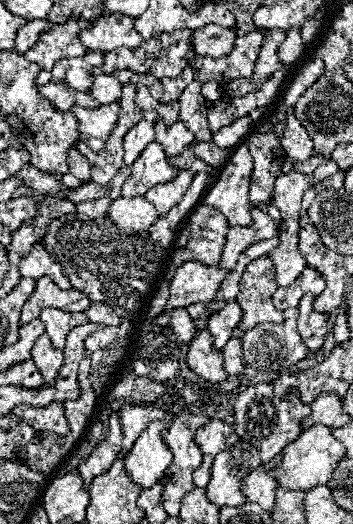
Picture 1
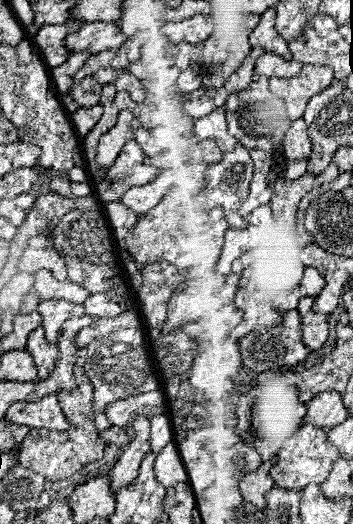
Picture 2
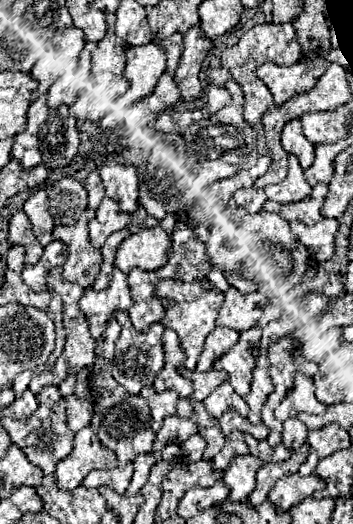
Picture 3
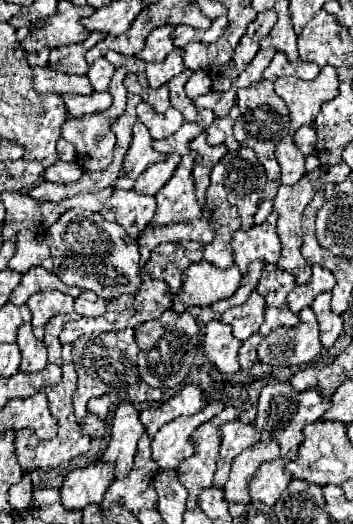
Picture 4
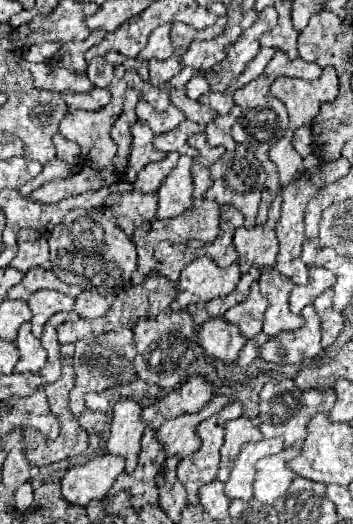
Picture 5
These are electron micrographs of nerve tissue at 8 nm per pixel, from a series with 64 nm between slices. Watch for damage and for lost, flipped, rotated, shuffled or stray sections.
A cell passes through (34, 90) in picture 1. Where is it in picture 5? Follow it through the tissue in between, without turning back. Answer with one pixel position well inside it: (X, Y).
(33, 115)

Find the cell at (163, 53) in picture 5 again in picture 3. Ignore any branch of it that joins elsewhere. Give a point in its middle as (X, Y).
(239, 476)

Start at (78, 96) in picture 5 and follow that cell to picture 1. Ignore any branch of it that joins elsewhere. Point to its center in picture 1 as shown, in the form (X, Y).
(95, 124)

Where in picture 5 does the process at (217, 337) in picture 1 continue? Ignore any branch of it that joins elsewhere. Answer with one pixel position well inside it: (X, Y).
(248, 316)

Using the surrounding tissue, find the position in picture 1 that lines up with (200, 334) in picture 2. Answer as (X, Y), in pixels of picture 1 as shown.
(198, 314)

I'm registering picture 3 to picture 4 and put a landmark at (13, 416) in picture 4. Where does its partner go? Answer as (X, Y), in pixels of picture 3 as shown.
(302, 74)

